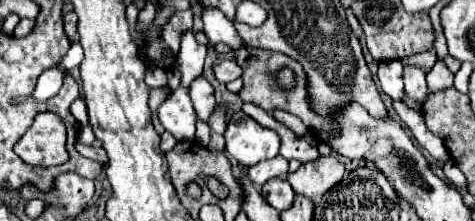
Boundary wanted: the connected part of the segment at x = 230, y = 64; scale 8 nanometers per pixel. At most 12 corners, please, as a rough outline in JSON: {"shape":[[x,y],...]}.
{"shape":[[218,59],[214,75],[220,83],[230,83],[242,75],[236,61]]}

